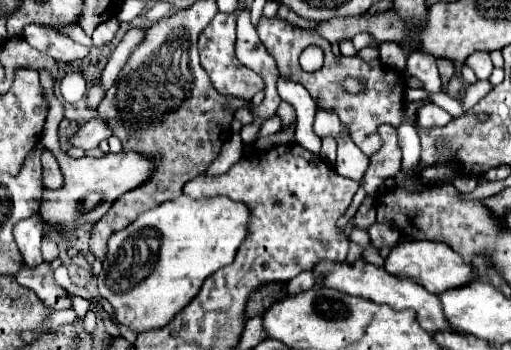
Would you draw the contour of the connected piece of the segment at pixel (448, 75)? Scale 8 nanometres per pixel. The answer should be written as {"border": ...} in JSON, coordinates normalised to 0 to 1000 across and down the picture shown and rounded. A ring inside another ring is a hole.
{"border":[[[857,174],[857,203],[861,203],[861,220],[865,220],[865,266],[877,260],[877,231],[885,226],[888,214],[888,180],[885,174]]]}

